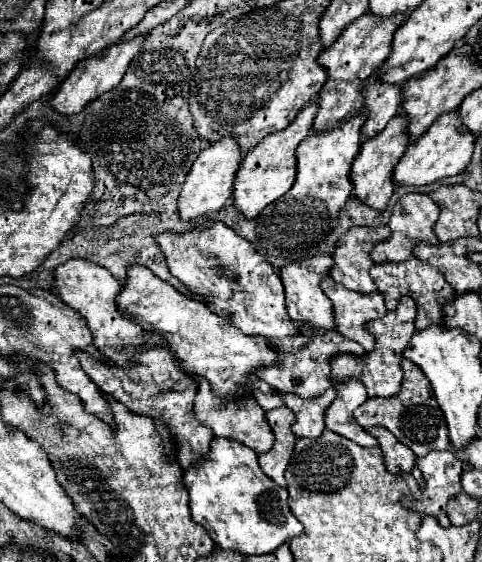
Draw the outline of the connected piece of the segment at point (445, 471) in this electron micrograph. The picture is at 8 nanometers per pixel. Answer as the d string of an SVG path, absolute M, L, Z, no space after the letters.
M446 450L418 458L418 468L422 470L426 486L422 488L422 500L410 502L410 508L422 516L434 516L442 528L450 528L446 504L462 490L460 476L466 472L466 464L462 464L454 452Z

